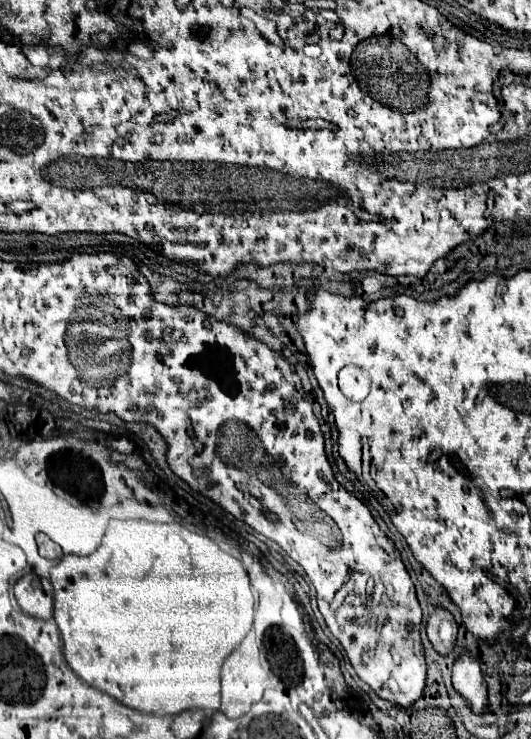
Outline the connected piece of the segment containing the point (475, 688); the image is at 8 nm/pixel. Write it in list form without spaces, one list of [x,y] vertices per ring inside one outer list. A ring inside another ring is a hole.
[[[464,655],[456,661],[452,683],[474,715],[484,715],[488,711],[488,687],[482,679],[480,665],[470,655]]]

